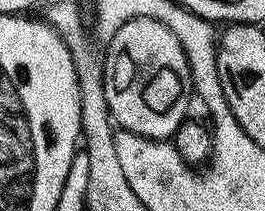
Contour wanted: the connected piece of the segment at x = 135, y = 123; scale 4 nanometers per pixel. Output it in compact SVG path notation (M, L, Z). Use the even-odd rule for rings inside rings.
M136 18L107 43L106 50L106 110L112 113L116 126L138 137L175 139L178 128L189 121L188 109L194 103L191 68L178 37L164 24Z

